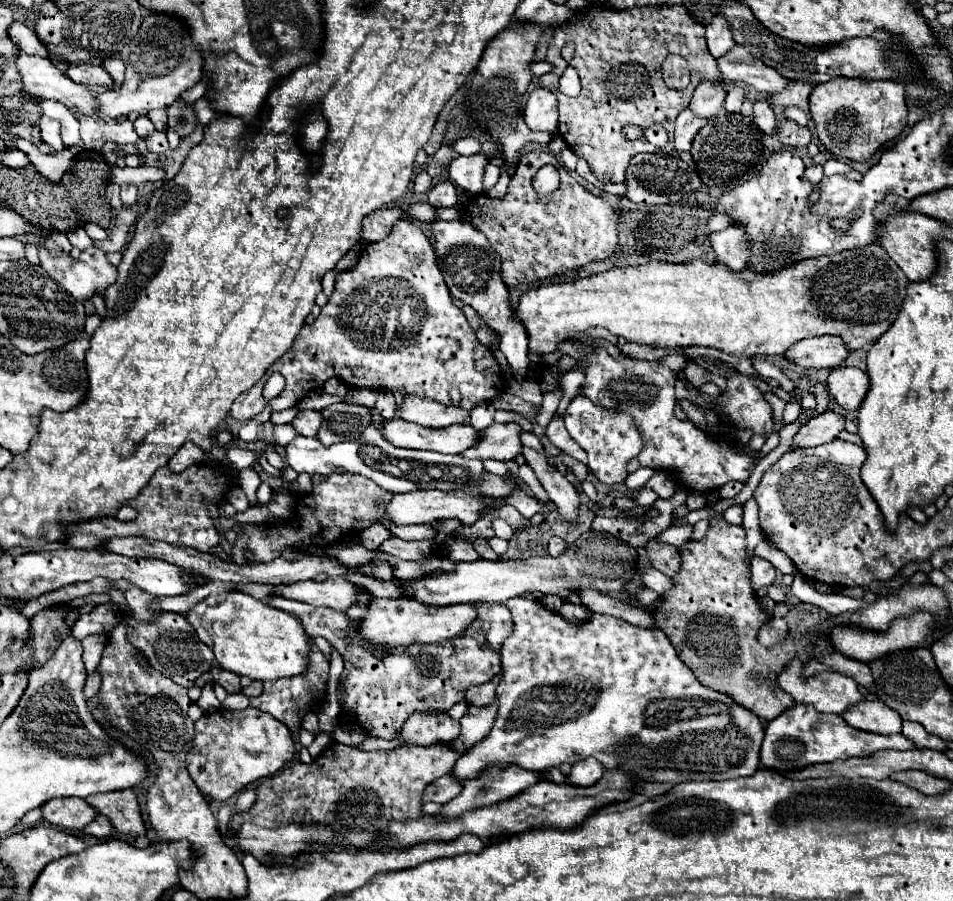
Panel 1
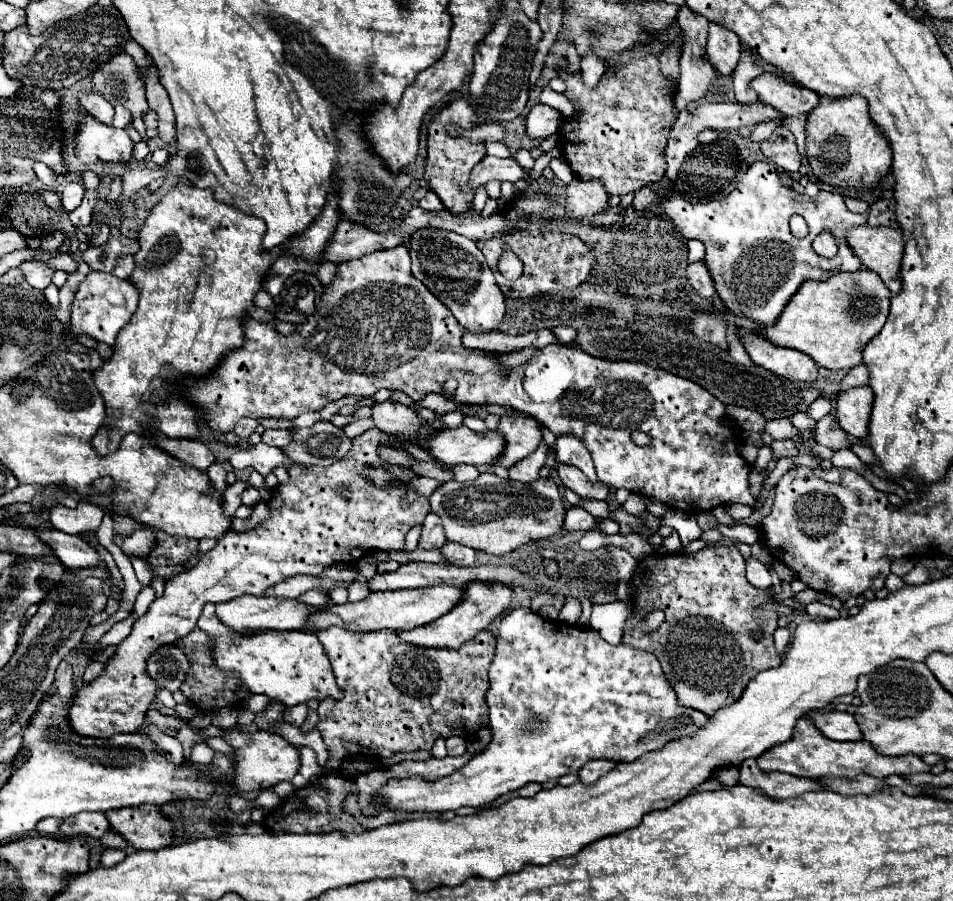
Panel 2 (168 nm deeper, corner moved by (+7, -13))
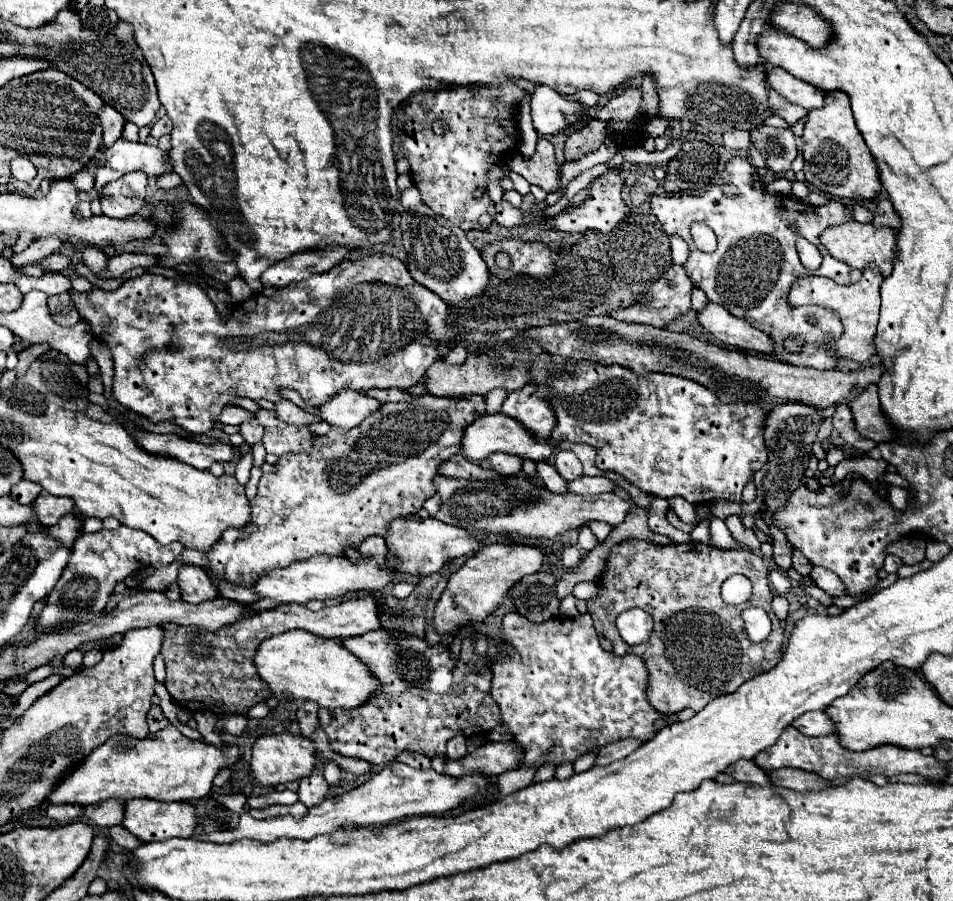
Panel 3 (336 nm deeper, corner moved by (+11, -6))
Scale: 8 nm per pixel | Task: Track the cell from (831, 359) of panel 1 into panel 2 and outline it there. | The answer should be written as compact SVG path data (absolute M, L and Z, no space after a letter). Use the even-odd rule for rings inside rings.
M748 325L740 327L738 331L744 339L744 347L748 355L756 365L790 381L808 383L808 385L816 383L818 365L810 355L804 355L802 351L796 351L796 349L776 347L766 339L760 339L760 335L756 335Z

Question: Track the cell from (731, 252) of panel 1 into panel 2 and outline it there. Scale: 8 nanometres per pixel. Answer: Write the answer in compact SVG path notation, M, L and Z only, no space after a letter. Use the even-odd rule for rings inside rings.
M704 261L690 263L688 269L688 281L690 285L704 297L704 299L714 299L716 297L716 287L712 287L712 275L708 275L708 267L704 267Z

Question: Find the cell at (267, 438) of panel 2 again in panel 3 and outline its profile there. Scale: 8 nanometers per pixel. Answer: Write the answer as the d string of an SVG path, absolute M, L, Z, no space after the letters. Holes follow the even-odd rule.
M256 420L242 422L238 432L242 434L244 442L246 442L246 444L250 444L250 446L252 446L252 444L256 444L256 442L260 442L260 440L262 440L262 436L264 436L264 428L262 428Z

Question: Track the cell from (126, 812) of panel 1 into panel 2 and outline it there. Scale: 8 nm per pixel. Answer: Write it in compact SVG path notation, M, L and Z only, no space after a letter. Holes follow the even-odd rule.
M154 805L106 811L110 829L136 849L162 849L172 841L172 825Z

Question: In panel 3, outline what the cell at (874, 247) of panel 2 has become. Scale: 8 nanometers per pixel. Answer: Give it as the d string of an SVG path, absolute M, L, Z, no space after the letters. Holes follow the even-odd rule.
M856 220L830 226L820 234L820 242L826 246L826 250L840 262L846 262L852 268L866 268L866 264L874 262L884 276L890 274L894 262L896 262L896 234L890 228L876 228L872 224L860 224Z

